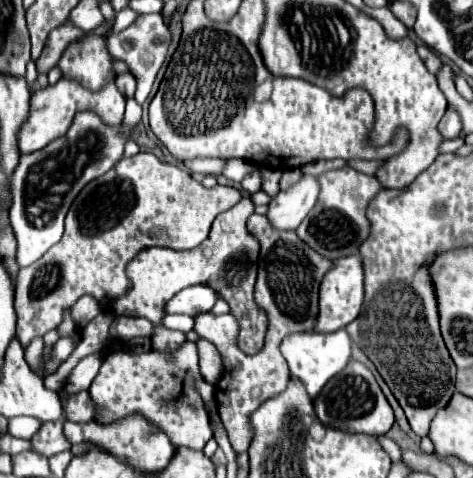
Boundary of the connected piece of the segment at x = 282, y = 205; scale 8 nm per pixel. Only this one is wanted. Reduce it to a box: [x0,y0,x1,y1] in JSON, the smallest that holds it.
[268,174,320,230]

